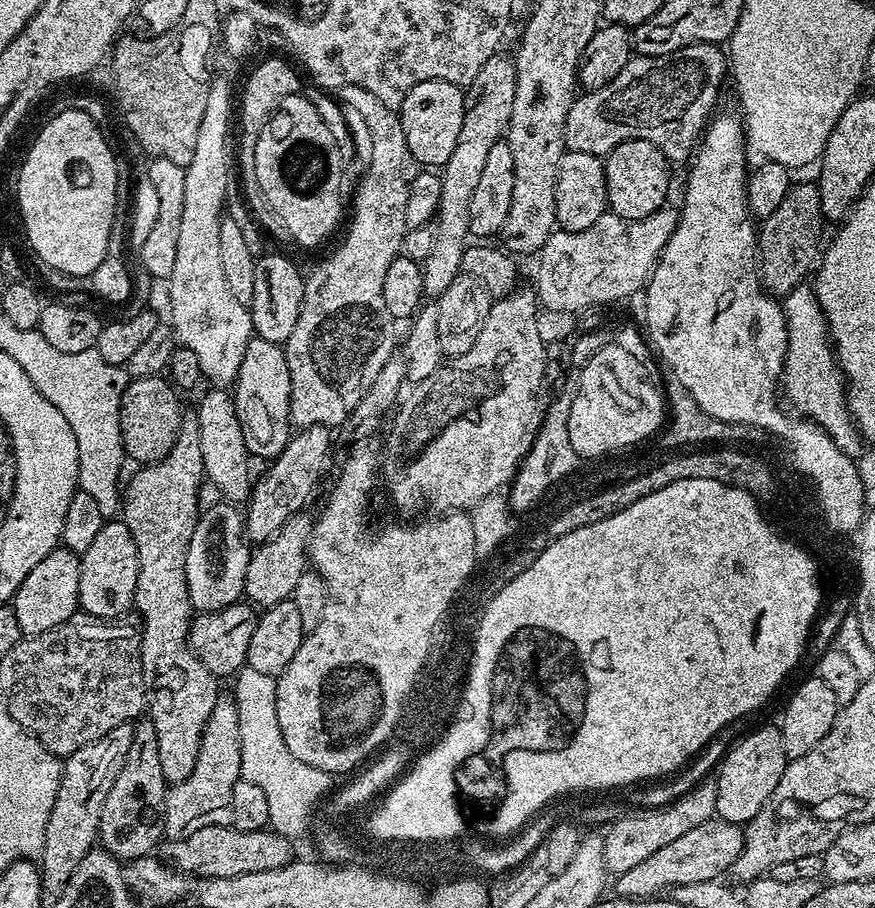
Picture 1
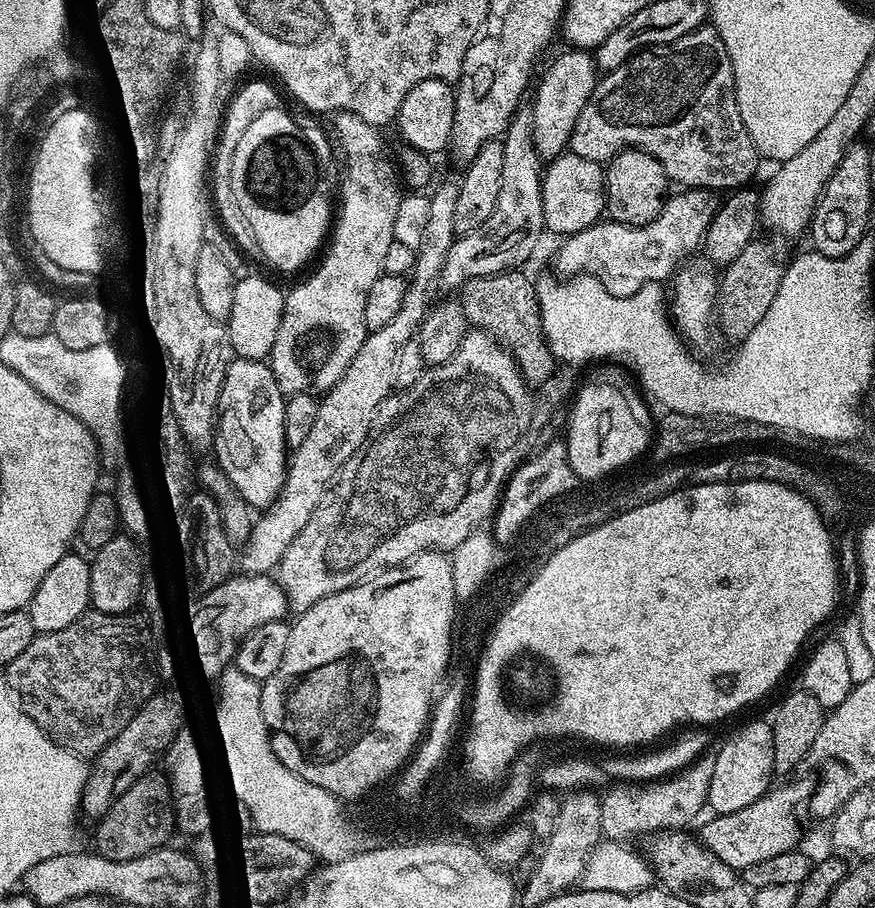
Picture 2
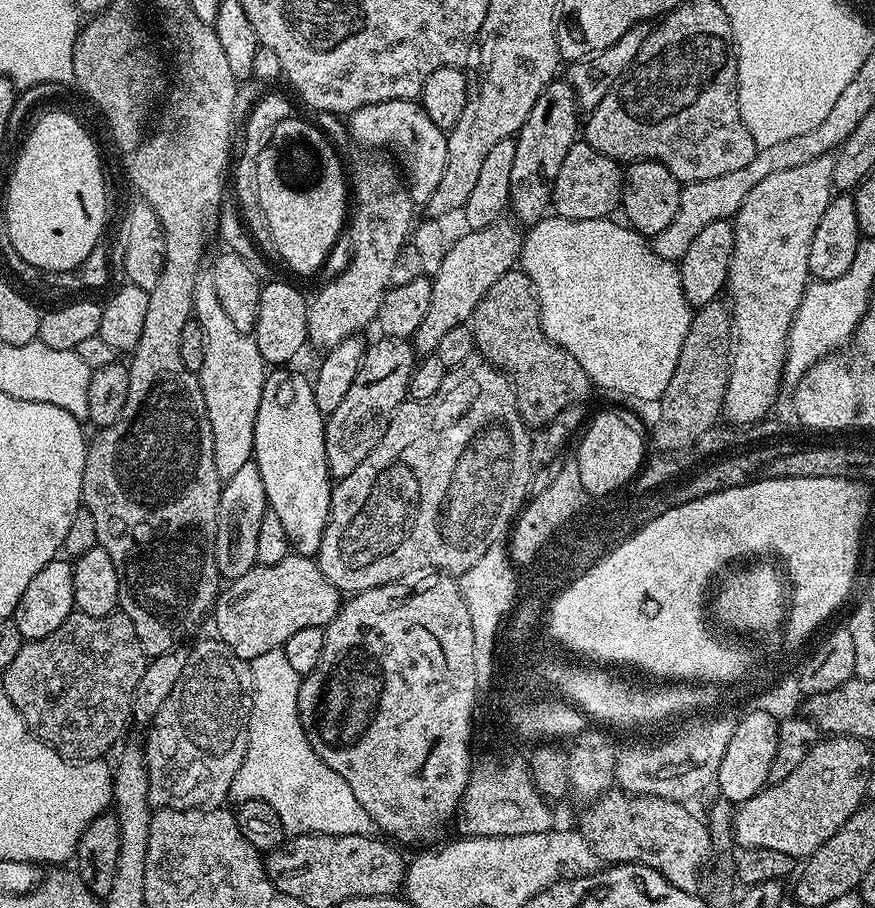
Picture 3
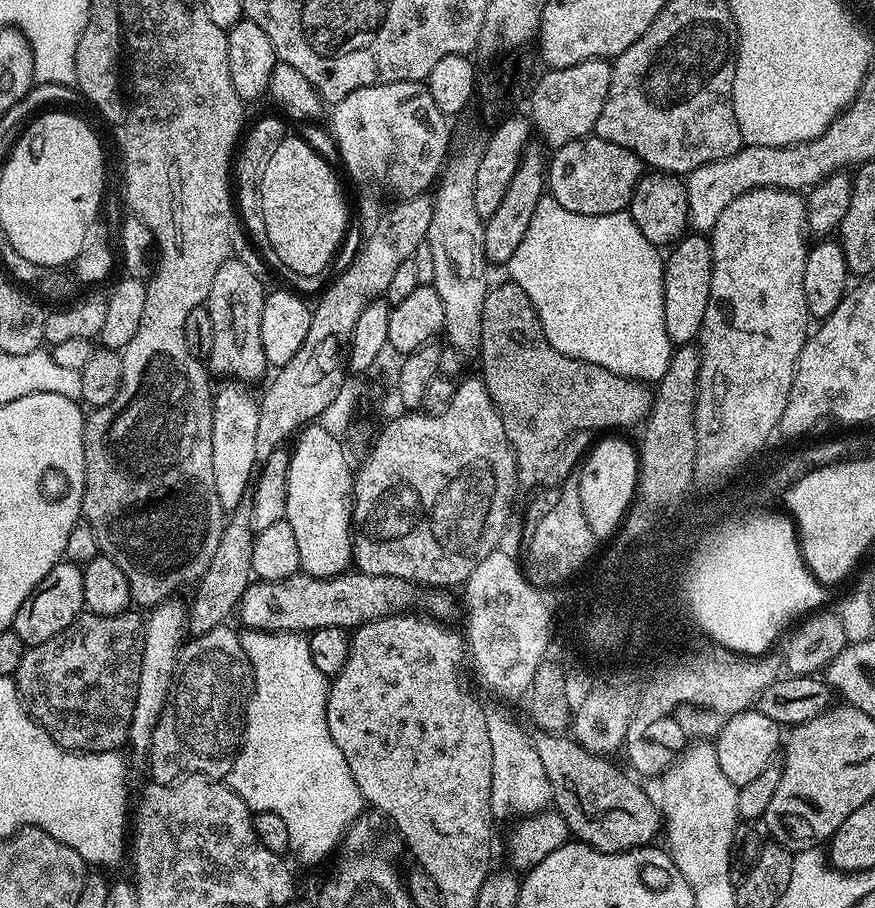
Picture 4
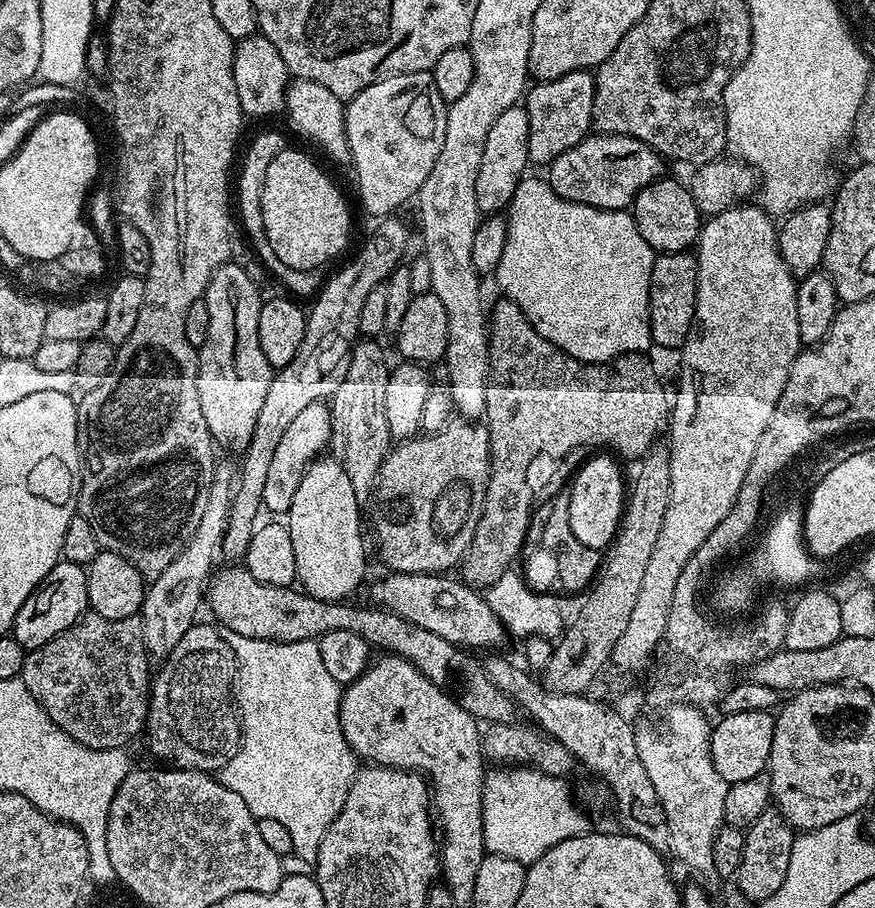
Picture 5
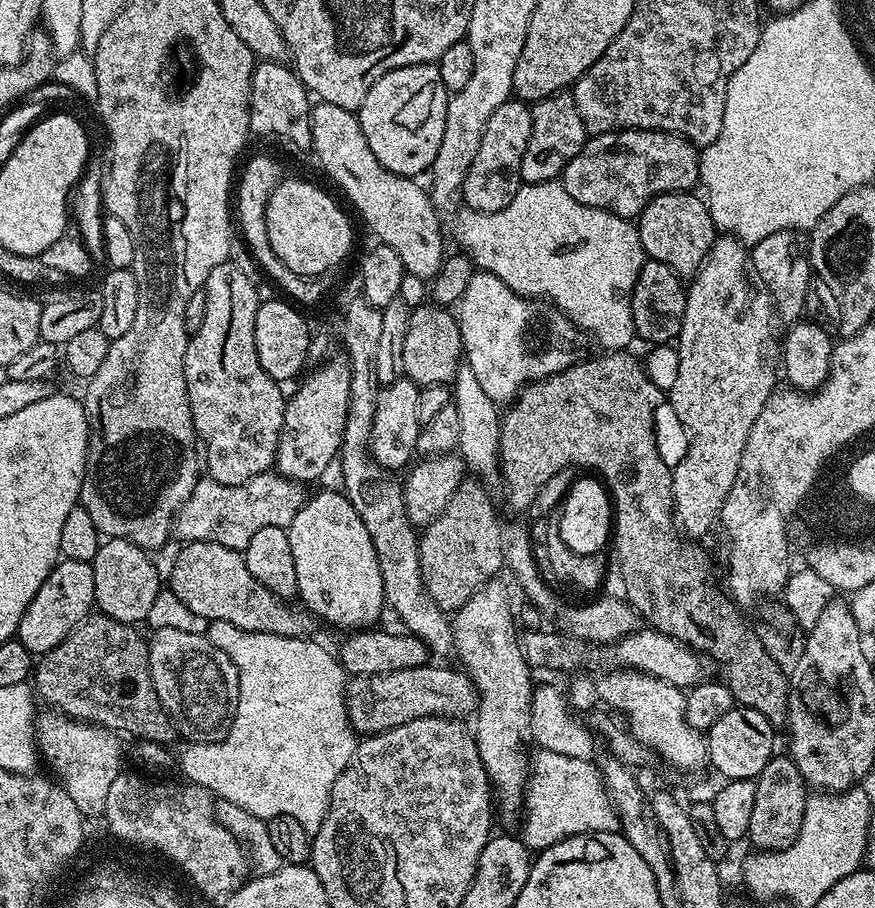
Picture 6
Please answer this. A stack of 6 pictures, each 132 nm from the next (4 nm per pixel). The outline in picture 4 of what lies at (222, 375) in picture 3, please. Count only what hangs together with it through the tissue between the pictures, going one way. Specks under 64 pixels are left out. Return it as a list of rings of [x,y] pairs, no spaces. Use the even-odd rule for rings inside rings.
[[[228,382],[221,388],[215,389],[212,397],[212,453],[214,454],[214,490],[218,490],[218,502],[224,507],[225,513],[232,514],[237,511],[240,503],[245,503],[250,492],[250,485],[254,480],[254,473],[258,468],[256,451],[254,450],[258,434],[258,410],[260,402],[257,393],[252,393],[247,383]]]

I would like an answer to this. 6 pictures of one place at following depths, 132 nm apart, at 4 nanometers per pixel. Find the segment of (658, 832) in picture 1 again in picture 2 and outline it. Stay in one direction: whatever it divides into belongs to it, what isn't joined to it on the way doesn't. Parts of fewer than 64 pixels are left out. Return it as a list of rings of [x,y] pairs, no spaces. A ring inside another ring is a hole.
[[[704,754],[688,768],[661,780],[651,780],[648,783],[613,783],[602,796],[604,836],[617,842],[632,842],[635,836],[648,838],[657,832],[687,829],[688,823],[700,811],[705,811],[710,782],[714,782],[715,762],[715,755]]]

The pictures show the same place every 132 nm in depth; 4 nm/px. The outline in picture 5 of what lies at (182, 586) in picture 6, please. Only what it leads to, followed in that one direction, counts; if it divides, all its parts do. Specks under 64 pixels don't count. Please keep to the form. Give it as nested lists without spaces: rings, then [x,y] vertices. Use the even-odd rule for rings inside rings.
[[[228,566],[232,568],[217,567],[213,571],[206,589],[206,608],[209,608],[217,616],[219,623],[225,628],[234,630],[234,634],[242,634],[246,638],[258,638],[259,640],[281,640],[282,642],[302,642],[303,640],[319,641],[322,634],[330,630],[350,630],[350,634],[358,634],[373,649],[381,648],[379,651],[384,654],[400,656],[403,660],[408,660],[430,682],[434,682],[447,690],[451,695],[459,700],[463,708],[475,716],[477,721],[485,722],[492,726],[502,724],[511,724],[517,718],[518,705],[516,701],[511,700],[506,693],[502,691],[486,674],[483,663],[475,660],[471,651],[465,650],[459,644],[446,642],[438,634],[430,634],[430,630],[422,630],[422,626],[414,626],[414,622],[406,622],[393,612],[387,612],[385,608],[379,606],[367,606],[368,608],[359,608],[353,602],[337,602],[334,600],[319,600],[309,596],[303,590],[297,590],[289,586],[279,588],[276,584],[270,584],[267,580],[254,578],[248,569],[243,566]]]

